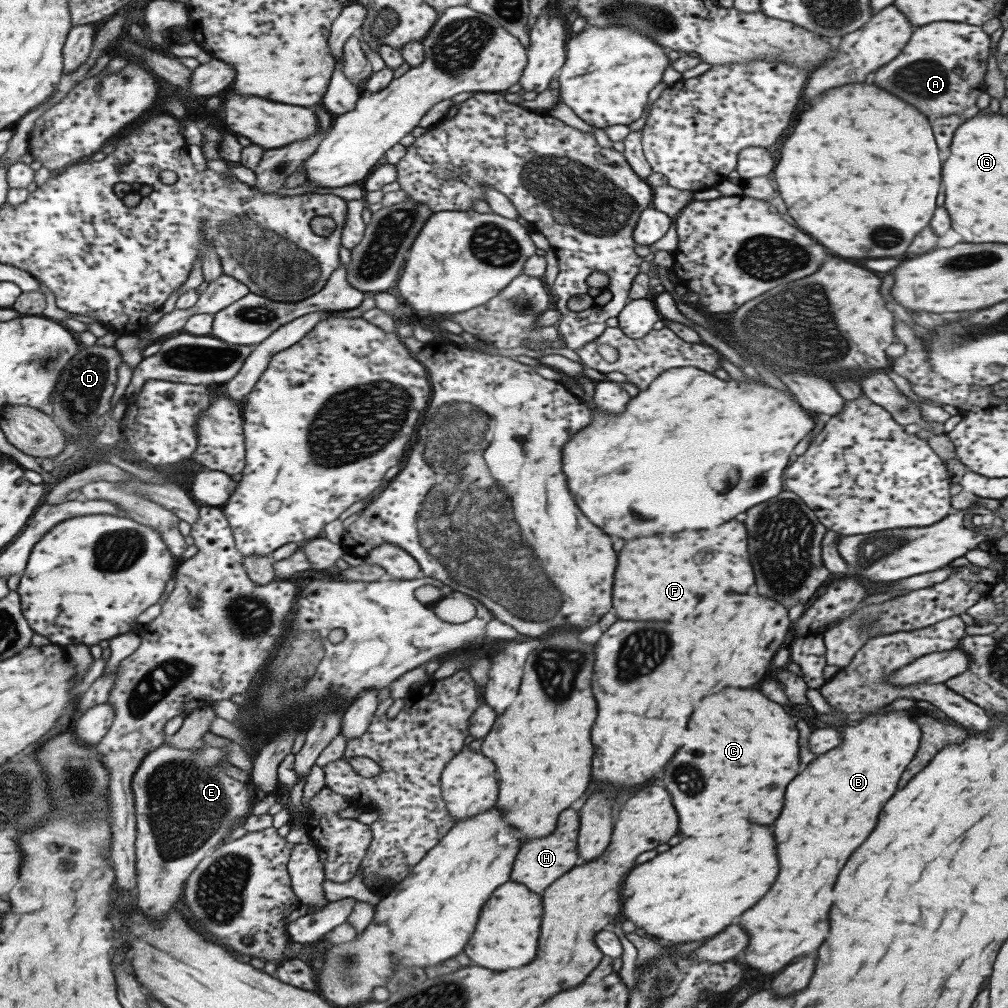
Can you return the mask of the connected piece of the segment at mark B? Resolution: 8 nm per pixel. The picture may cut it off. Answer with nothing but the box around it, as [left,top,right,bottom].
[739,710,920,974]

